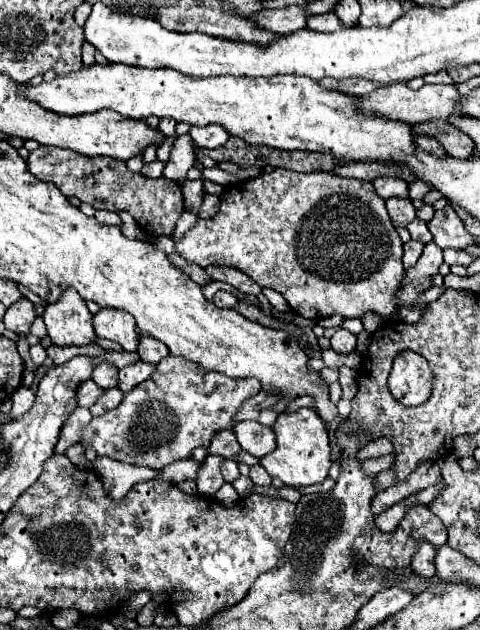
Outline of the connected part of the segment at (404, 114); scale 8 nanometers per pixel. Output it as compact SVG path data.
M398 82L394 86L384 86L374 90L372 94L366 94L360 98L358 106L366 112L366 114L376 114L376 116L386 116L392 120L402 120L410 126L414 124L422 124L422 122L430 122L430 120L448 120L450 116L456 118L464 118L464 114L460 114L460 94L454 86L444 86L444 84L424 84L420 90L410 90L406 84Z

